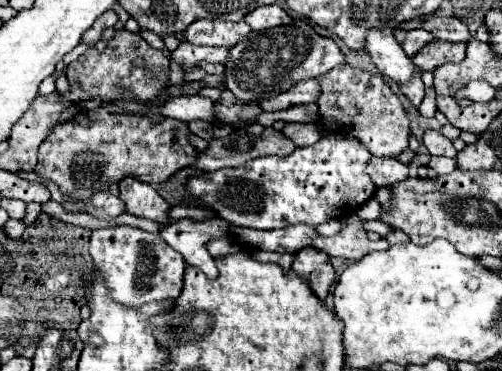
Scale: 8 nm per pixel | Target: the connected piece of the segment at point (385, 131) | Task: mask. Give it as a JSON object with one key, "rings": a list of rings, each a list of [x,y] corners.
{"rings":[[[343,64],[319,76],[319,82],[321,94],[317,106],[321,118],[329,118],[335,126],[343,126],[343,132],[363,142],[373,156],[399,156],[409,148],[411,124],[407,111],[379,72]]]}

